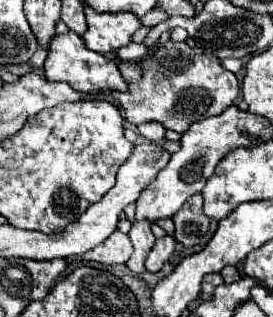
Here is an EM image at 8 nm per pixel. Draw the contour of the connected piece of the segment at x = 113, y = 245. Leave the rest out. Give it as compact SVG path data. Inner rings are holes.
M115 230L103 244L95 246L85 254L87 262L101 264L125 264L131 256L131 240L127 234Z

